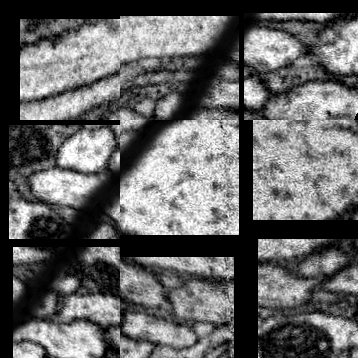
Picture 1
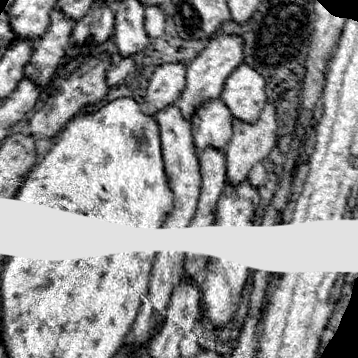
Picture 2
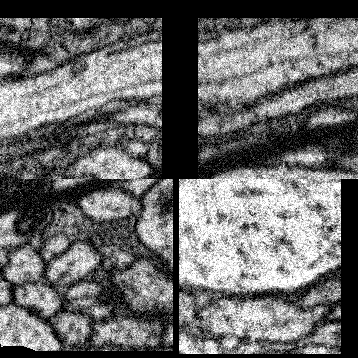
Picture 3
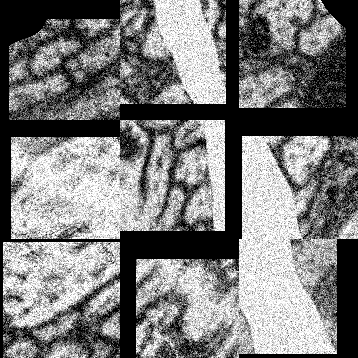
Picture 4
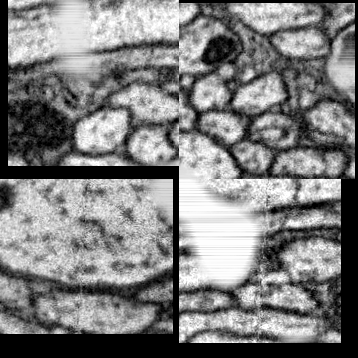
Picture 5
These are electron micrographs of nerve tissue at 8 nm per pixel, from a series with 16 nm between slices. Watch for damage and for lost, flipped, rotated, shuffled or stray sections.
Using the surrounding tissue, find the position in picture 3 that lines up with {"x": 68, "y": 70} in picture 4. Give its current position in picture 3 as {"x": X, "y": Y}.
{"x": 161, "y": 338}

